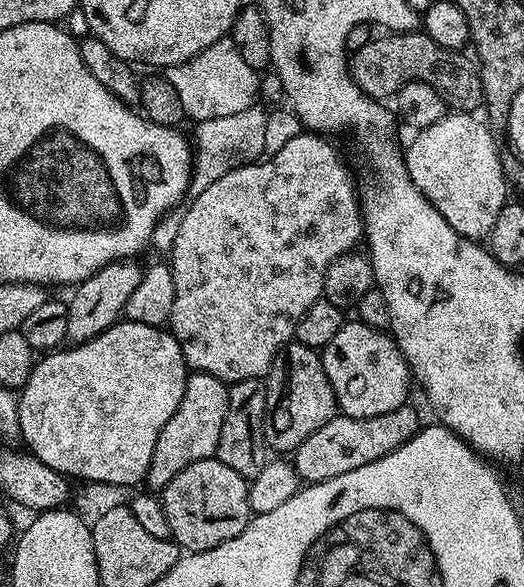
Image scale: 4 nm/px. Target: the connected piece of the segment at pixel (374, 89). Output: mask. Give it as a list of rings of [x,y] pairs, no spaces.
[[[422,32],[387,34],[384,38],[372,37],[365,48],[354,51],[349,58],[349,69],[353,84],[376,100],[383,100],[386,94],[395,95],[406,82],[420,82],[438,92],[452,111],[475,112],[484,105],[483,76],[478,65],[467,56],[458,50],[441,48],[441,44],[429,40]]]

